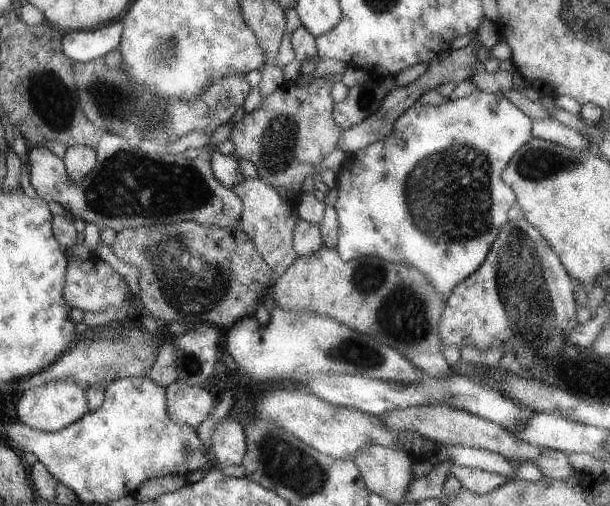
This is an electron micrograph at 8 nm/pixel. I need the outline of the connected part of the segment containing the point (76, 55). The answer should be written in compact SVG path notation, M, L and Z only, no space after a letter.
M119 19L108 22L92 30L76 30L63 33L60 39L60 52L70 62L88 62L104 56L114 49L122 36Z

